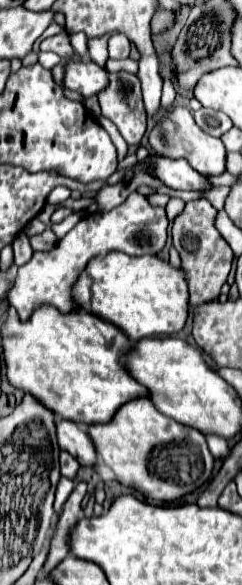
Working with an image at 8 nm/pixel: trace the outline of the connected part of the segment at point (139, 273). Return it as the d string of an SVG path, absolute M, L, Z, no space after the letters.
M112 251L96 257L84 267L72 291L80 309L116 325L130 341L176 333L188 319L188 285L184 273L156 255L130 257Z

